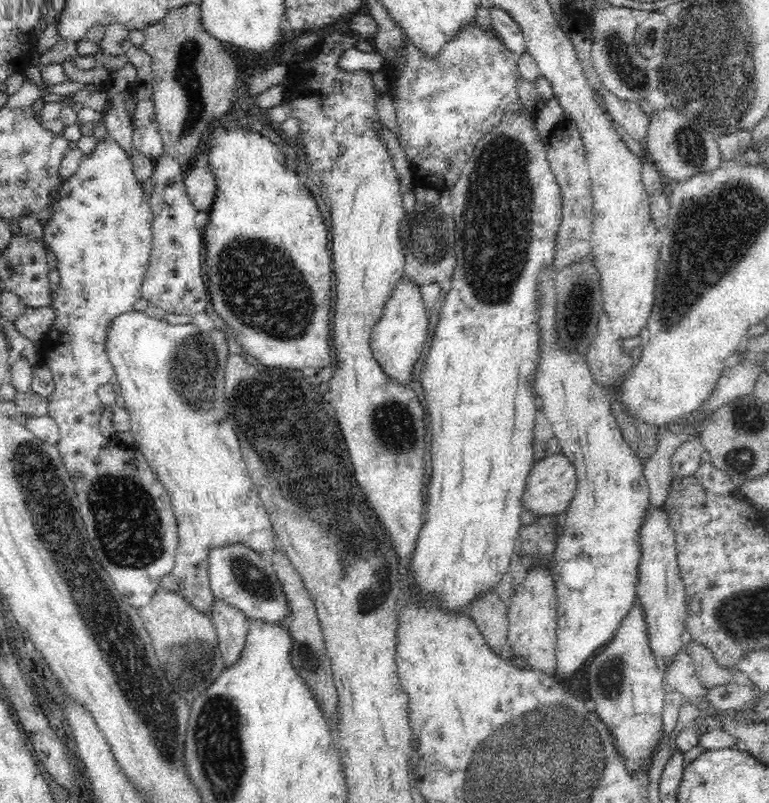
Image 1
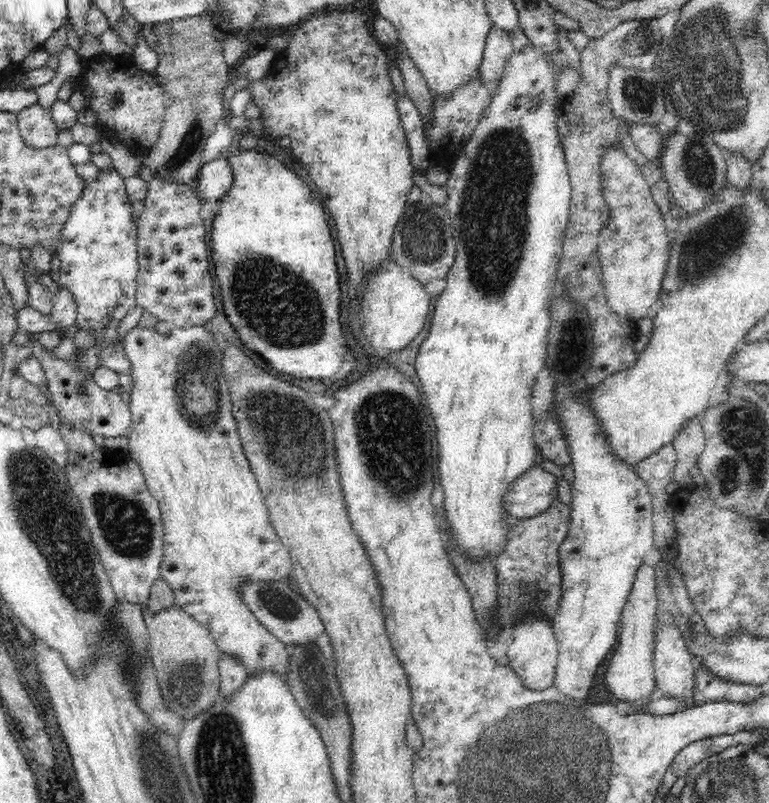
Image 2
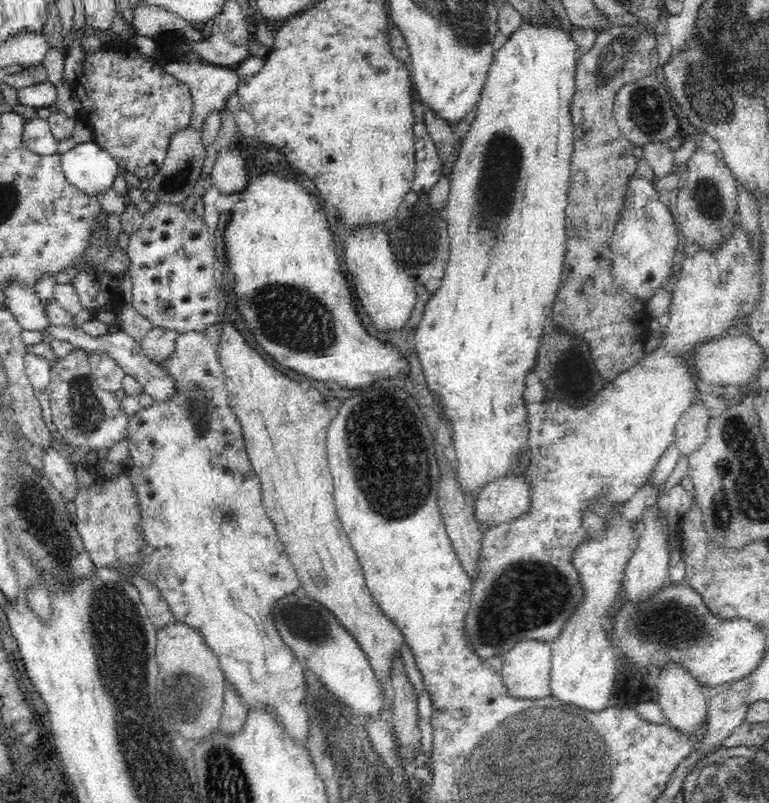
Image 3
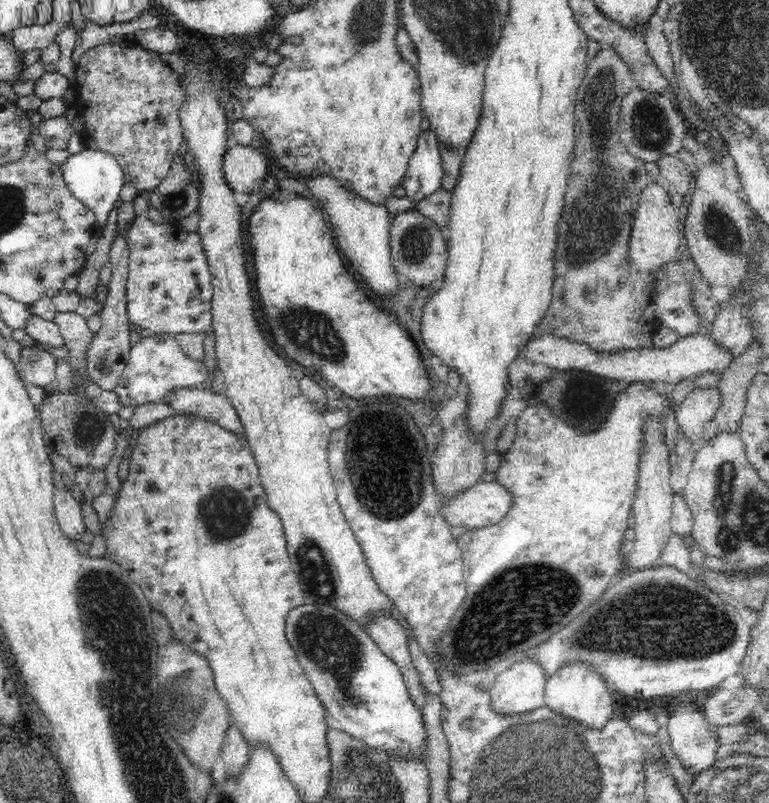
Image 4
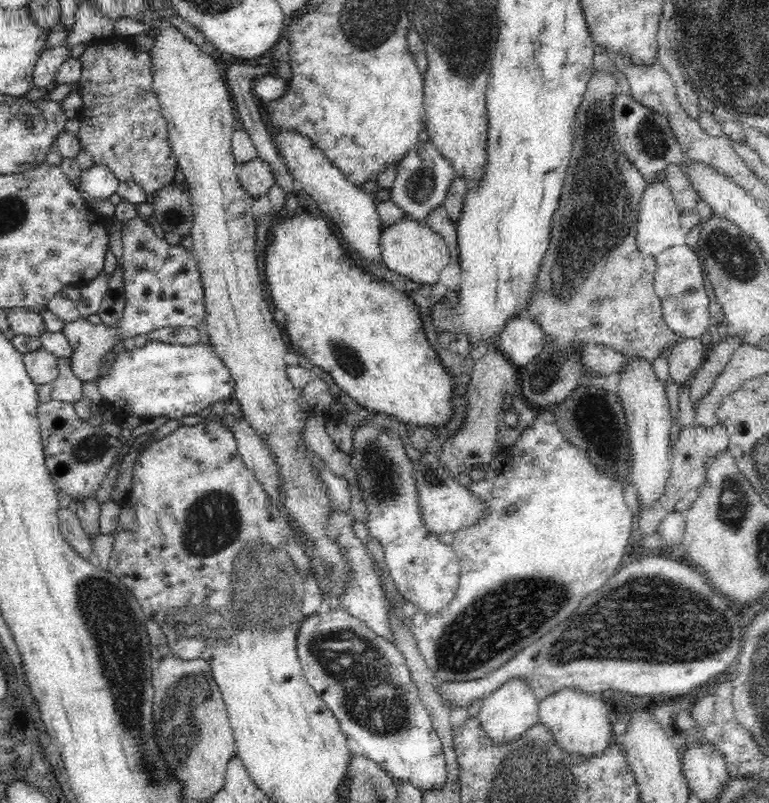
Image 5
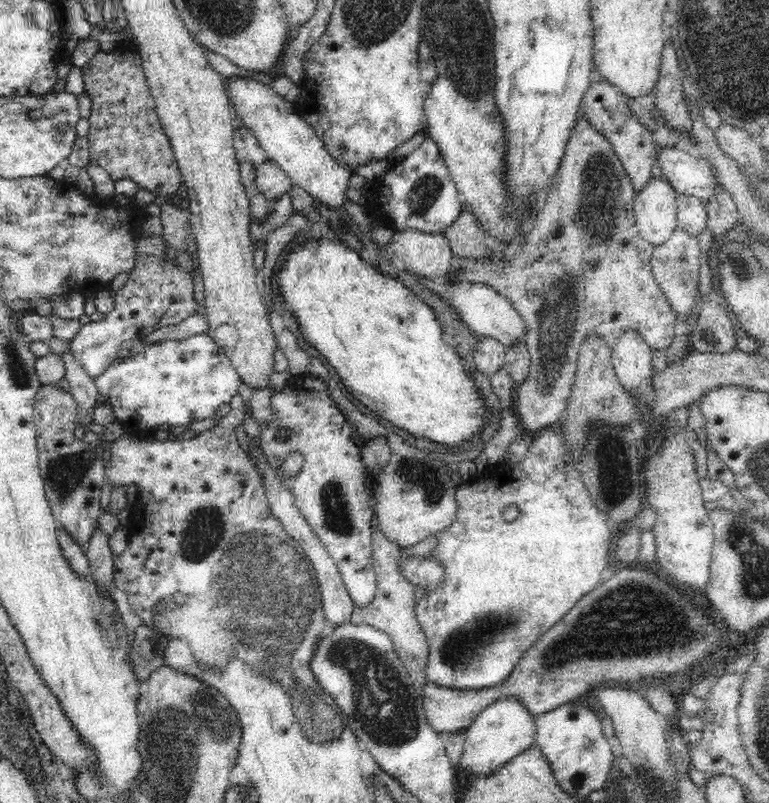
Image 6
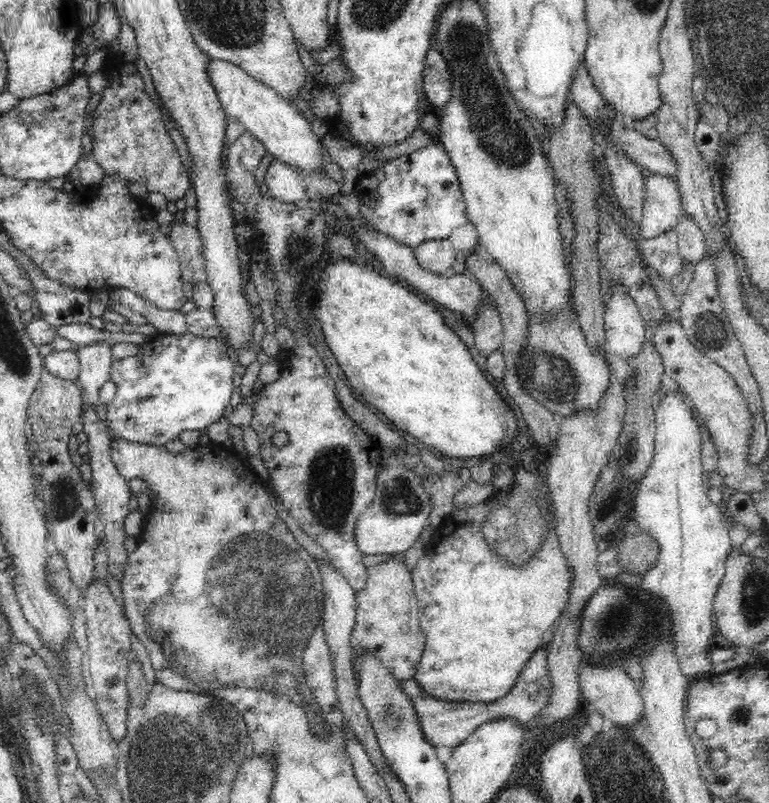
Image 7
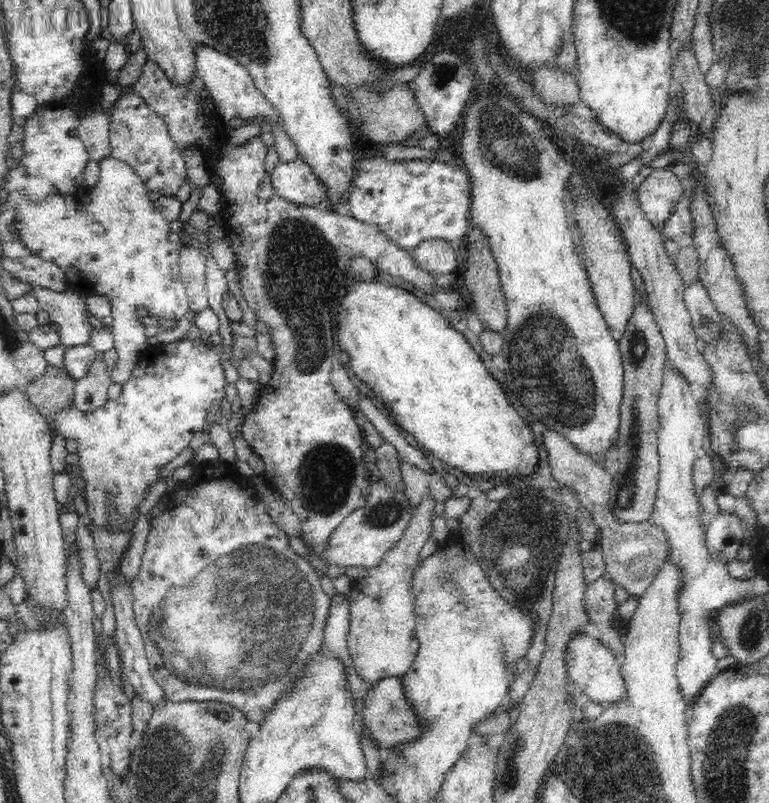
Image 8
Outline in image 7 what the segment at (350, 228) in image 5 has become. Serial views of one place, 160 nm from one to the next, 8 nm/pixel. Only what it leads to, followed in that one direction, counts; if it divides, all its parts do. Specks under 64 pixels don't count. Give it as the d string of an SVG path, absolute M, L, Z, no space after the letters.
M211 59L206 71L227 118L236 119L245 126L246 132L254 135L268 154L292 168L299 168L304 174L312 174L314 170L324 173L327 163L324 161L320 139L316 132L312 131L308 118L296 107L290 105L278 92L252 78L245 70L231 62Z

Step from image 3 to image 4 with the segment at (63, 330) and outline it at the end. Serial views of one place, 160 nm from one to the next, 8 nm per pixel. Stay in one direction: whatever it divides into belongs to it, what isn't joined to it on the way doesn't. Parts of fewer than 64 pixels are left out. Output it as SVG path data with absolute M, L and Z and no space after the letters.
M176 387L165 403L172 406L177 413L212 419L214 423L220 424L246 441L238 413L222 392L214 393L210 389Z

